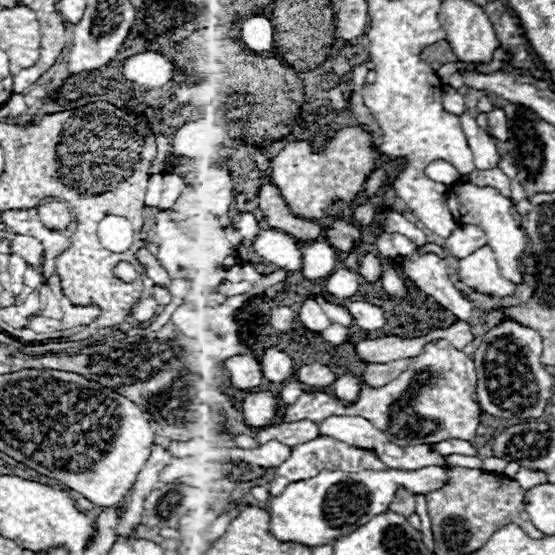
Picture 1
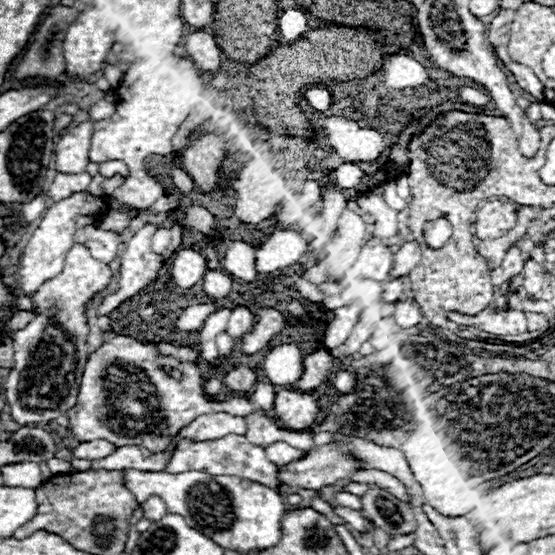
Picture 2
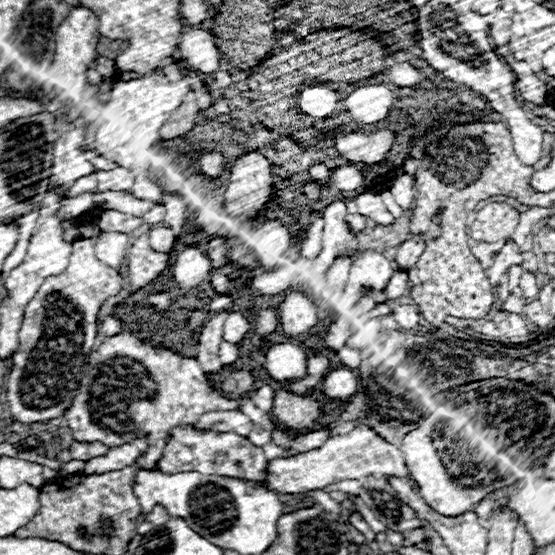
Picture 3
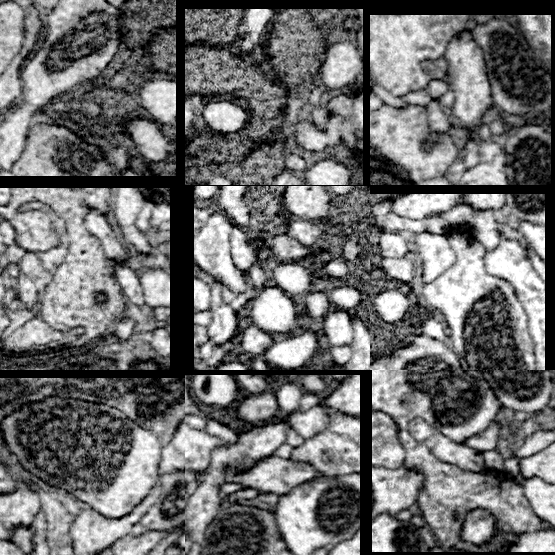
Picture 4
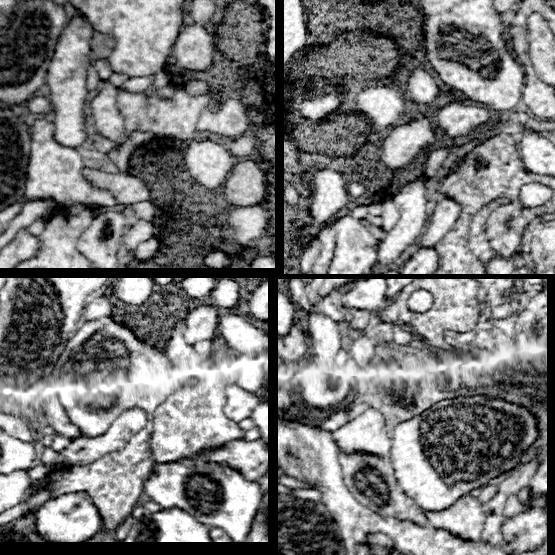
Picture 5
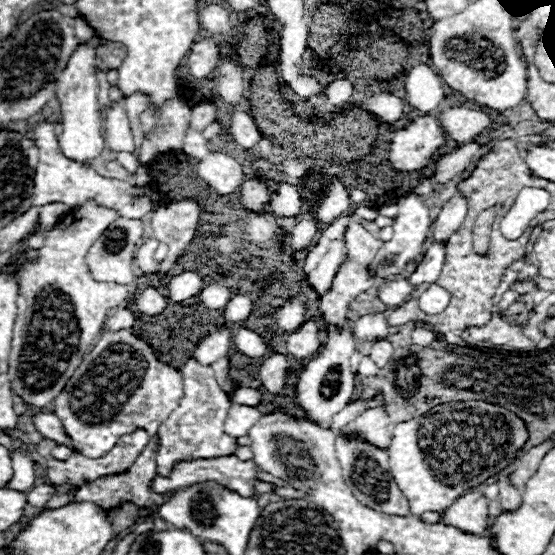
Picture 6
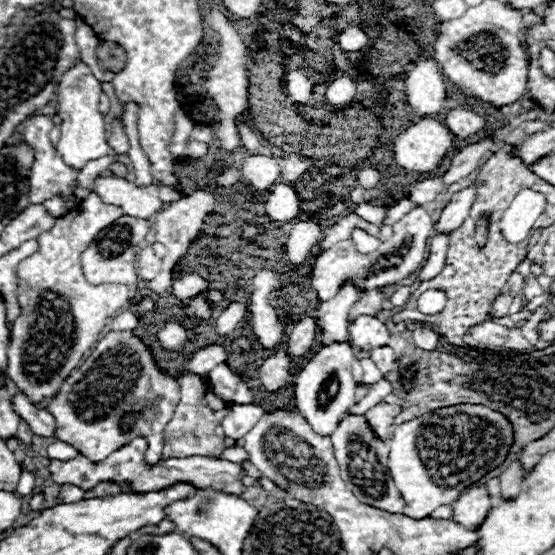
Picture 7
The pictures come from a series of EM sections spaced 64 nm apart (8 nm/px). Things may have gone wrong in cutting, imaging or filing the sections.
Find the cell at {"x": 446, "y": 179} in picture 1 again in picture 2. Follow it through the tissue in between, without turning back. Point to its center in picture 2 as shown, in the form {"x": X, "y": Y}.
{"x": 108, "y": 170}

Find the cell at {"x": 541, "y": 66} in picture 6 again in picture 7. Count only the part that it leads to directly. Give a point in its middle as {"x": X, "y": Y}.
{"x": 548, "y": 59}

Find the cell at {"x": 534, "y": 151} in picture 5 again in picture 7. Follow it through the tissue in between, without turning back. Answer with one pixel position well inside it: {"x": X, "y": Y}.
{"x": 554, "y": 169}

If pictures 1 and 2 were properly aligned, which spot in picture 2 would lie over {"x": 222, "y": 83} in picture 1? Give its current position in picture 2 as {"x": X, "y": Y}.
{"x": 323, "y": 72}

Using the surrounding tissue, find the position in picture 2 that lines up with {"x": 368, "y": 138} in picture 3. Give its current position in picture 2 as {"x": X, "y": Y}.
{"x": 370, "y": 137}

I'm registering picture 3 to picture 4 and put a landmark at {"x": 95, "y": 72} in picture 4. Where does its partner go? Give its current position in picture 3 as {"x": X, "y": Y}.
{"x": 444, "y": 76}

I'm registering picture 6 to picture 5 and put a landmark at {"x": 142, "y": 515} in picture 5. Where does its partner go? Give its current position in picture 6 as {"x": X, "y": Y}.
{"x": 144, "y": 530}

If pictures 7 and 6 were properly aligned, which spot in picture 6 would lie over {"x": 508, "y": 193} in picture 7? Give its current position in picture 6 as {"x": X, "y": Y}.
{"x": 508, "y": 193}

